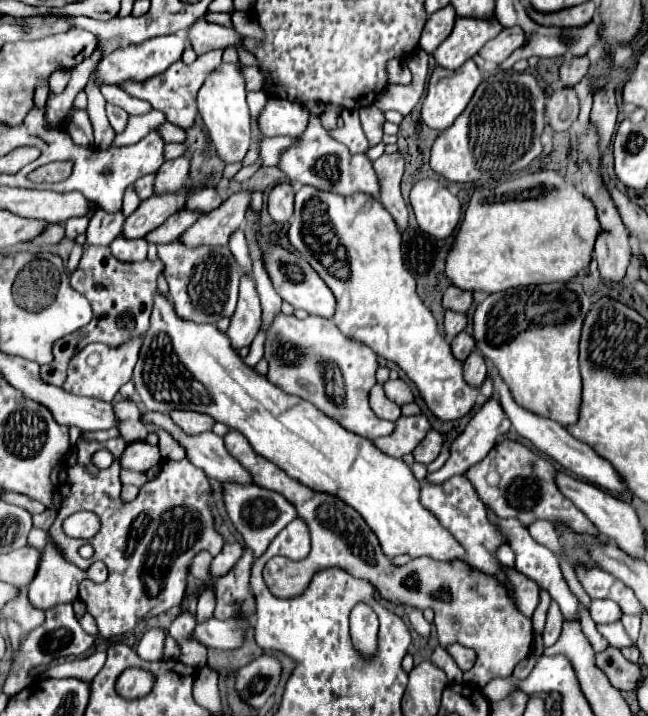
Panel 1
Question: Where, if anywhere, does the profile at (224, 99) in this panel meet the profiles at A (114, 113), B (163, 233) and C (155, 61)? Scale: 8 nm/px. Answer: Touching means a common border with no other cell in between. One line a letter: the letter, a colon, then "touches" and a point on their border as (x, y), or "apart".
A: apart
B: apart
C: apart

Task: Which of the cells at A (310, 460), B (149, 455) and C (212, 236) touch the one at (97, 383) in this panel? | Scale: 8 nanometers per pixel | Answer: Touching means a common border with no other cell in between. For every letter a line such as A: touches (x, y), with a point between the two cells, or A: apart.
A: touches (137, 358)
B: apart
C: apart

